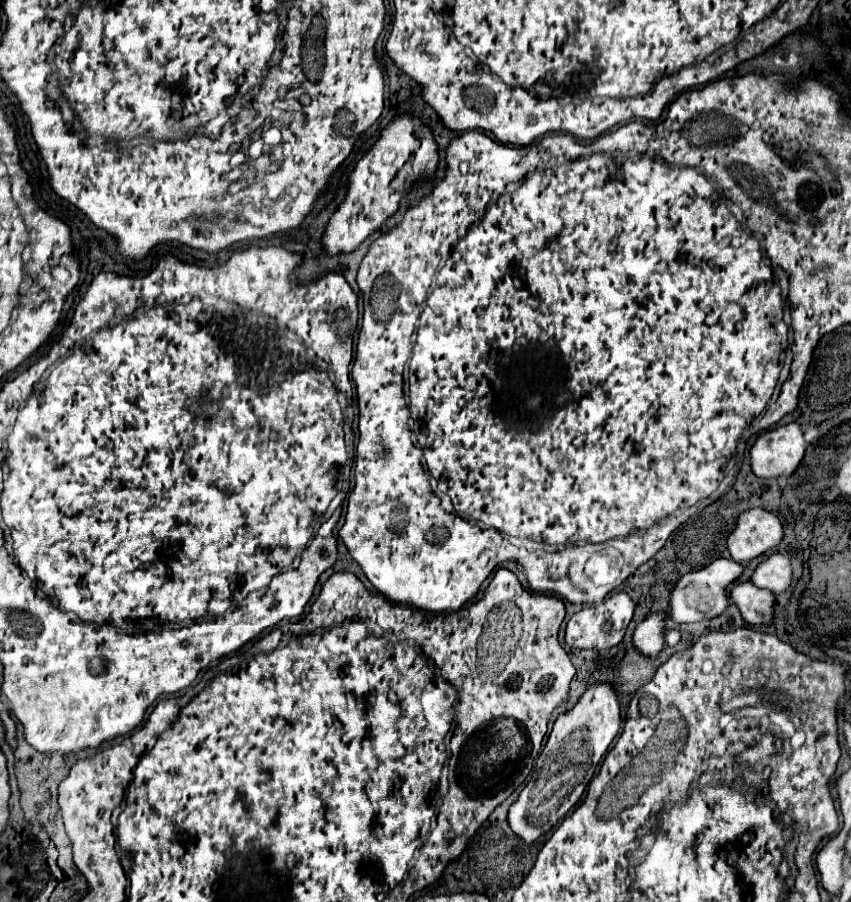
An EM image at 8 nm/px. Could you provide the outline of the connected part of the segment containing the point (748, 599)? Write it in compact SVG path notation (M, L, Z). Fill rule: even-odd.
M734 582L730 600L738 606L742 618L748 624L764 624L772 620L774 594L756 588L752 582Z

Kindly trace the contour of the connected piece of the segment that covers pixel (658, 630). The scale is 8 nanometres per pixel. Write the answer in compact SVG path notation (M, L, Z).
M664 612L650 614L634 630L634 646L646 656L656 656L664 646L664 626Z

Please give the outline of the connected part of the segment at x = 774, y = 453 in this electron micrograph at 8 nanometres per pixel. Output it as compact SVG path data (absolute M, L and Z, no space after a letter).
M798 424L786 426L772 426L770 430L762 432L756 442L750 446L750 466L758 478L776 478L780 474L790 476L796 466L800 464L806 450L806 442L802 438L802 428Z

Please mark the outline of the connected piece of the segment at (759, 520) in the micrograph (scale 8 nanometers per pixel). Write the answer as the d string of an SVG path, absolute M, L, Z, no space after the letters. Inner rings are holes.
M752 508L736 518L734 530L726 538L726 550L732 560L748 562L770 548L774 548L782 538L780 520L762 508Z

